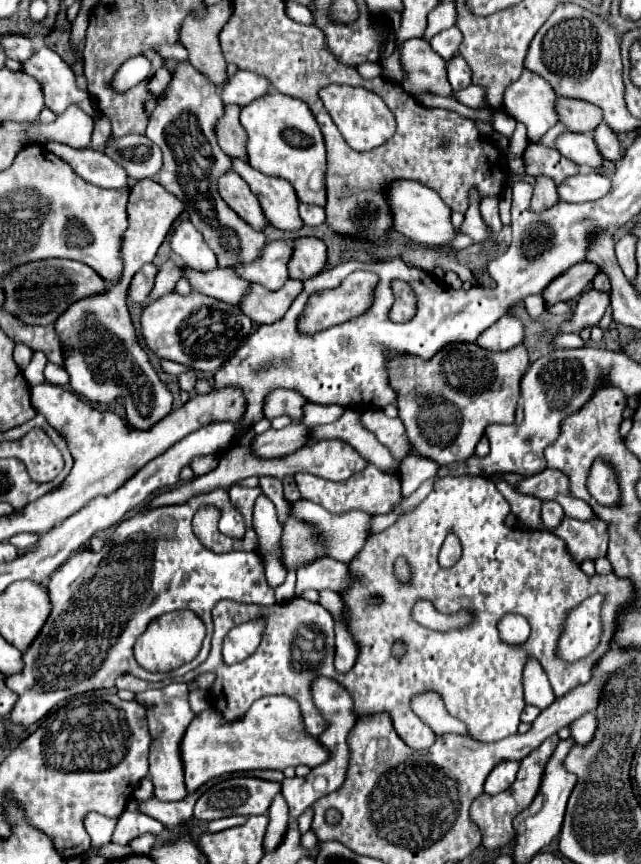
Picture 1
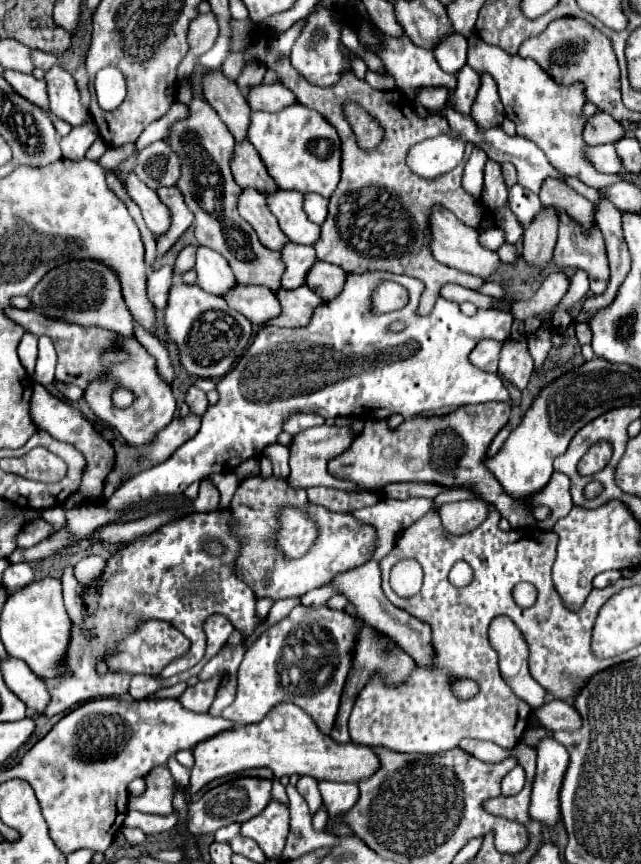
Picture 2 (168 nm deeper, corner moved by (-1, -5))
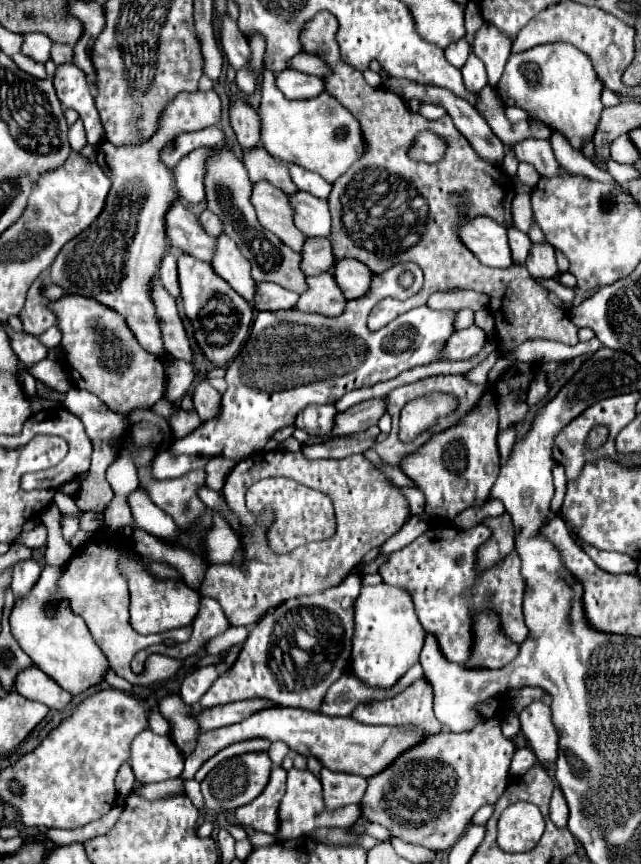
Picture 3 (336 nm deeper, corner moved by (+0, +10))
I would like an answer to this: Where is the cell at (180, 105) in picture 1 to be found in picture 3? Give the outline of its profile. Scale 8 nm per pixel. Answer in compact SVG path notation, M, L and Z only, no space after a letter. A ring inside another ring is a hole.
M221 143L213 147L215 153L209 161L209 169L207 169L207 181L205 181L205 191L207 191L207 201L209 201L209 209L221 217L223 221L223 231L225 235L229 235L241 249L241 253L247 257L247 261L251 263L251 275L257 283L261 281L269 281L269 283L277 283L289 291L295 293L305 293L307 291L307 283L305 283L305 273L299 269L299 261L301 255L295 253L293 249L289 249L287 245L283 245L271 231L263 229L255 217L255 207L251 205L251 189L253 183L243 167L243 163Z

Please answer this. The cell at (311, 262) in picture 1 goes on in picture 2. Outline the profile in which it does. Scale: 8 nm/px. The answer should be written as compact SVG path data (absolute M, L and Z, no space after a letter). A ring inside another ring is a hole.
M316 260L306 276L306 286L312 288L322 300L332 300L340 294L346 282L346 272L340 266L332 266L328 262Z

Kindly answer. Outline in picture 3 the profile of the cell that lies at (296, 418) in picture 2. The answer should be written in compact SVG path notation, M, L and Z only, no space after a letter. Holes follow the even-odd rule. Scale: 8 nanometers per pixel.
M307 405L307 409L299 411L295 427L307 431L309 435L323 437L329 435L335 425L337 409L333 405Z

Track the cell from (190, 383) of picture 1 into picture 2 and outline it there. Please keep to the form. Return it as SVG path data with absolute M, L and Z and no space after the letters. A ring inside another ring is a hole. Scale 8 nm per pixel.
M190 386L188 392L186 392L186 404L188 404L188 408L190 408L192 414L202 416L206 412L208 400L206 400L206 394L202 390L198 390L196 386Z

